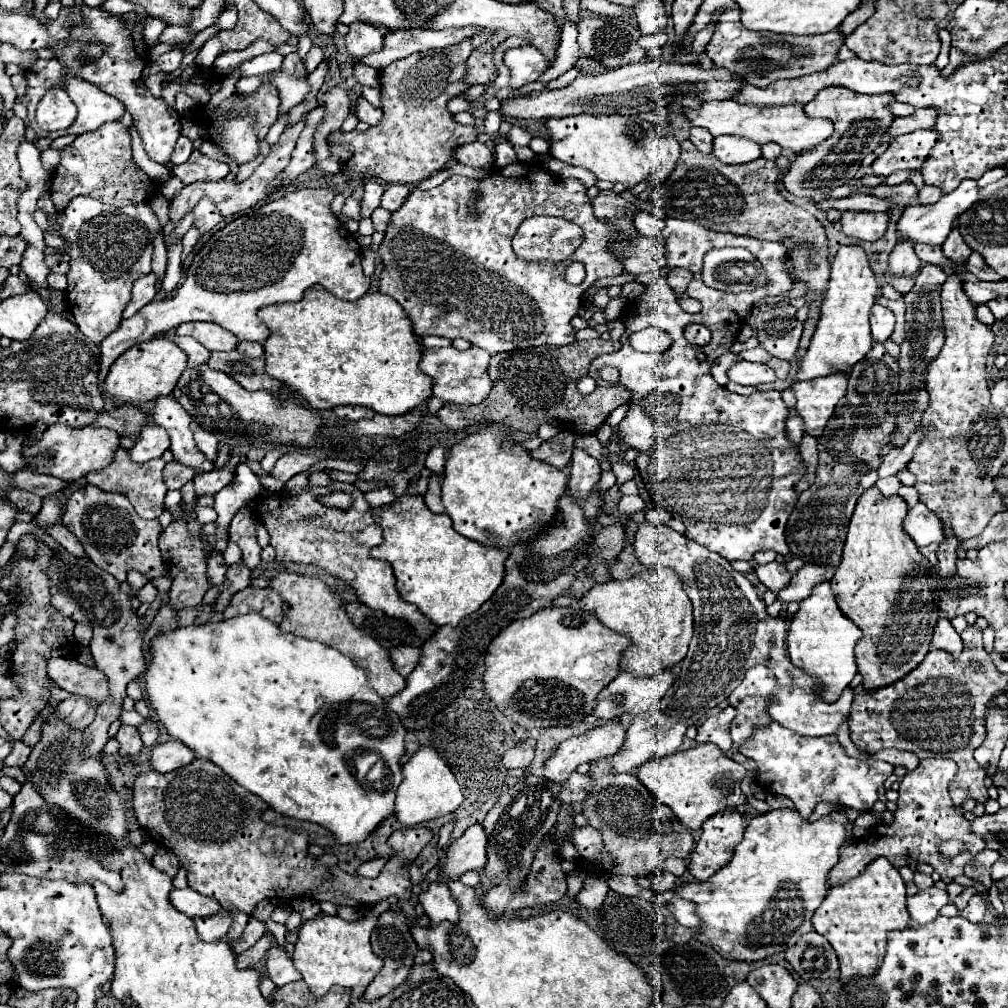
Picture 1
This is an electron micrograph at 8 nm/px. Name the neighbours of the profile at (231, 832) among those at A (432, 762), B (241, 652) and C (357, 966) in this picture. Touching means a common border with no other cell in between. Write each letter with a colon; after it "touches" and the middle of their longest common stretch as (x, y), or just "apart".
A: touches (413, 826)
B: touches (234, 779)
C: touches (378, 902)

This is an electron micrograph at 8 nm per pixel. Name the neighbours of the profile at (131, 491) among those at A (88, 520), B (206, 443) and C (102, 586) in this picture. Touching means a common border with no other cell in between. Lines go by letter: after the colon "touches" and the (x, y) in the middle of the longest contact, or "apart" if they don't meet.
A: touches (126, 497)
B: apart
C: apart

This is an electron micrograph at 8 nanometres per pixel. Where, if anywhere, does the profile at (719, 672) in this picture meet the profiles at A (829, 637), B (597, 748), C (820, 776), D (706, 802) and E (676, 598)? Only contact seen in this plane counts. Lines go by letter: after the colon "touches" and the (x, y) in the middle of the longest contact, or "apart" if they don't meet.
A: touches (808, 673)
B: touches (621, 745)
C: touches (799, 733)
D: touches (656, 757)
E: touches (688, 599)

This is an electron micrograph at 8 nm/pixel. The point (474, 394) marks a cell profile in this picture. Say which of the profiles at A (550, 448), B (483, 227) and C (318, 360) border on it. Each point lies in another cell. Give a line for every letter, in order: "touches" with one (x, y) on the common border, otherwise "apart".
A: apart
B: touches (483, 349)
C: touches (426, 373)

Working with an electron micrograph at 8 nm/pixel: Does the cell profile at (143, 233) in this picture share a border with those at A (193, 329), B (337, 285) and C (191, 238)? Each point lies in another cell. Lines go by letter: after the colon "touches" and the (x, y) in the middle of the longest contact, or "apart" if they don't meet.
A: apart
B: touches (112, 332)
C: apart

